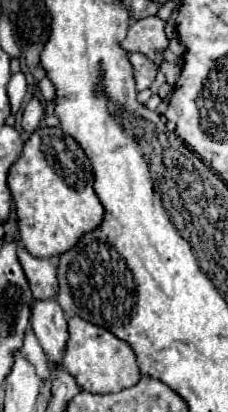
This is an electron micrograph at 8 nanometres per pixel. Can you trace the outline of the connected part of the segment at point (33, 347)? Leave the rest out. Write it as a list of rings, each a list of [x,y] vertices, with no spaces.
[[[32,331],[26,333],[26,339],[24,339],[24,347],[22,347],[22,355],[24,359],[34,365],[36,369],[36,375],[42,379],[42,381],[48,381],[50,379],[50,371],[46,371],[46,355],[38,343],[38,339],[34,337]]]

